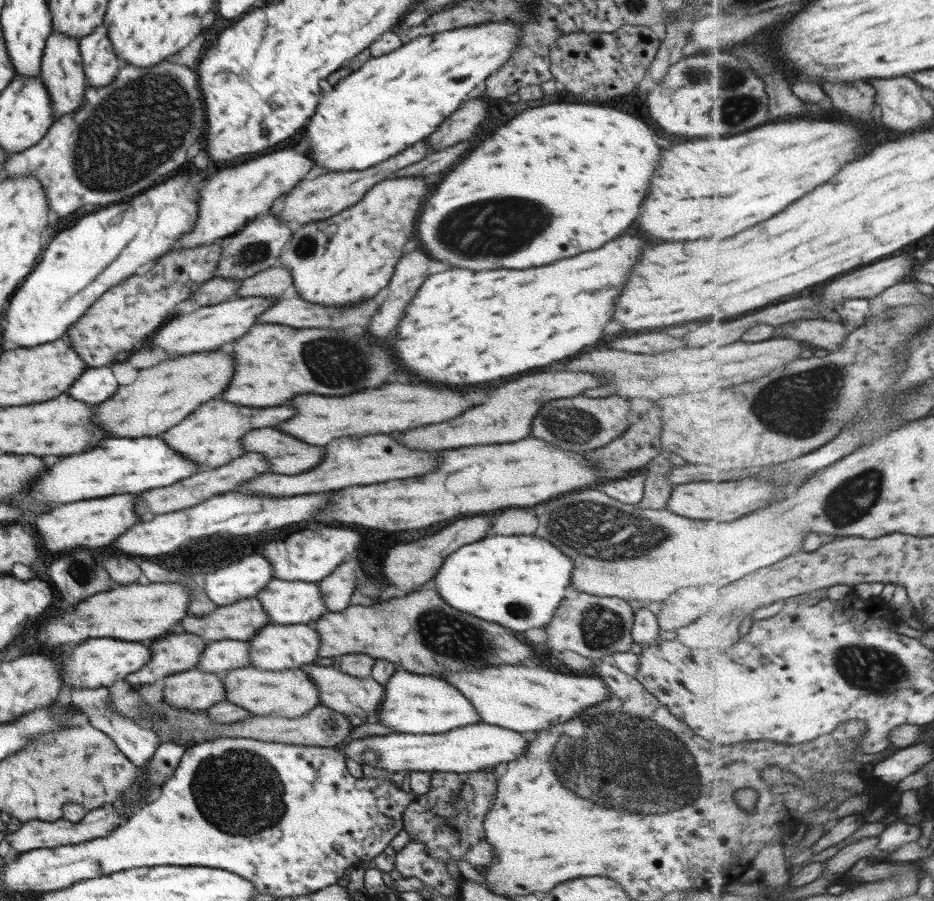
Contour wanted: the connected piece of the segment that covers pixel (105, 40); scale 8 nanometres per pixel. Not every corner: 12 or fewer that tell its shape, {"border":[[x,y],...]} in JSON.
{"border":[[106,26],[79,44],[87,84],[112,84],[124,62]]}

